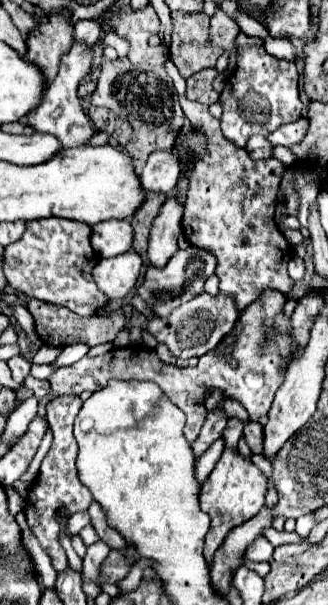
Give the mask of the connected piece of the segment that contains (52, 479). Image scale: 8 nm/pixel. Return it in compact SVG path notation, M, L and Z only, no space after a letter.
M62 395L62 397L56 397L54 401L50 401L48 423L50 423L50 429L54 433L54 441L52 441L52 447L50 447L50 451L46 453L46 457L40 465L40 473L30 487L28 501L26 501L26 507L24 507L28 529L38 539L42 549L50 555L52 565L58 573L68 569L66 551L62 549L60 539L58 539L60 519L62 517L72 517L78 511L86 511L92 503L90 491L78 481L78 475L76 475L78 447L76 447L76 441L74 441L74 435L72 435L72 425L74 425L74 419L76 419L80 407L82 407L82 399L78 395Z

